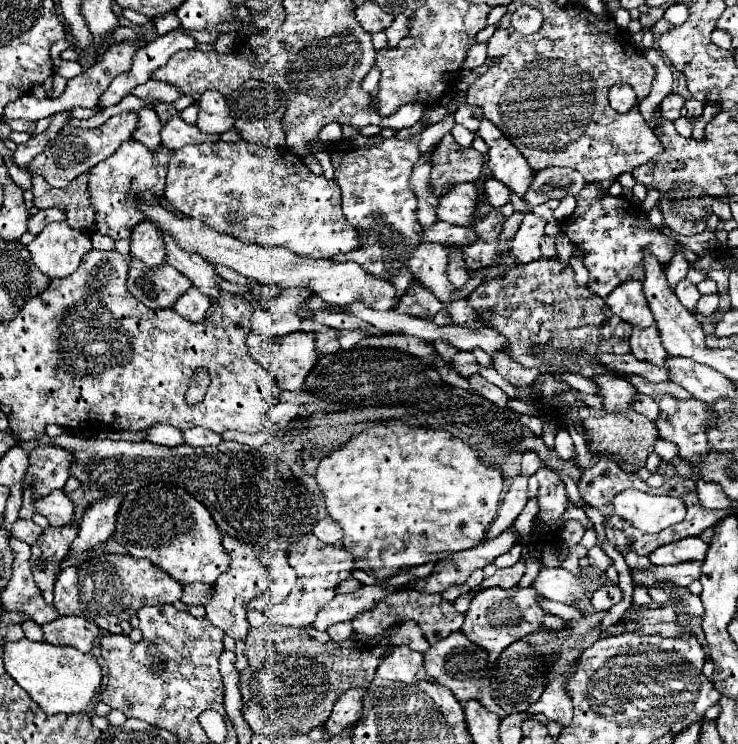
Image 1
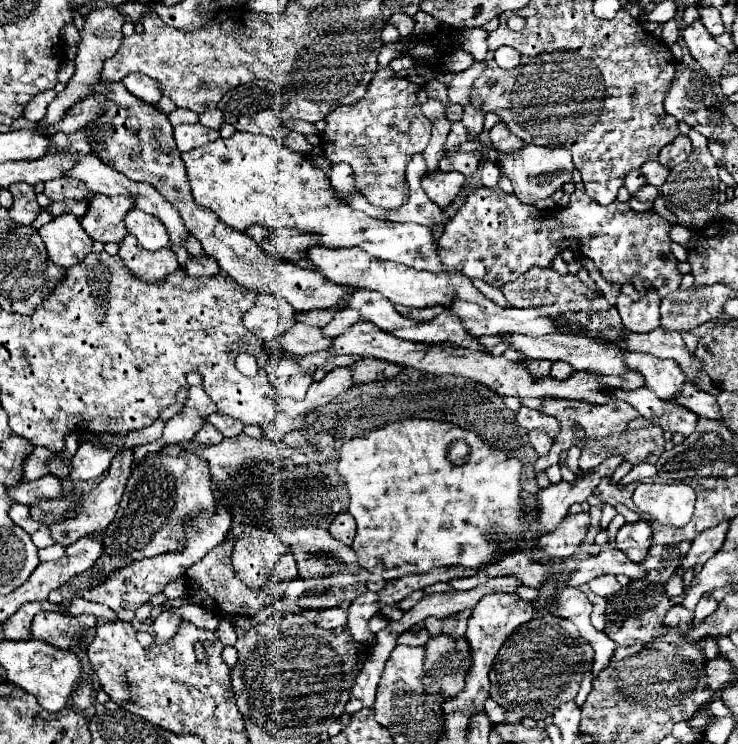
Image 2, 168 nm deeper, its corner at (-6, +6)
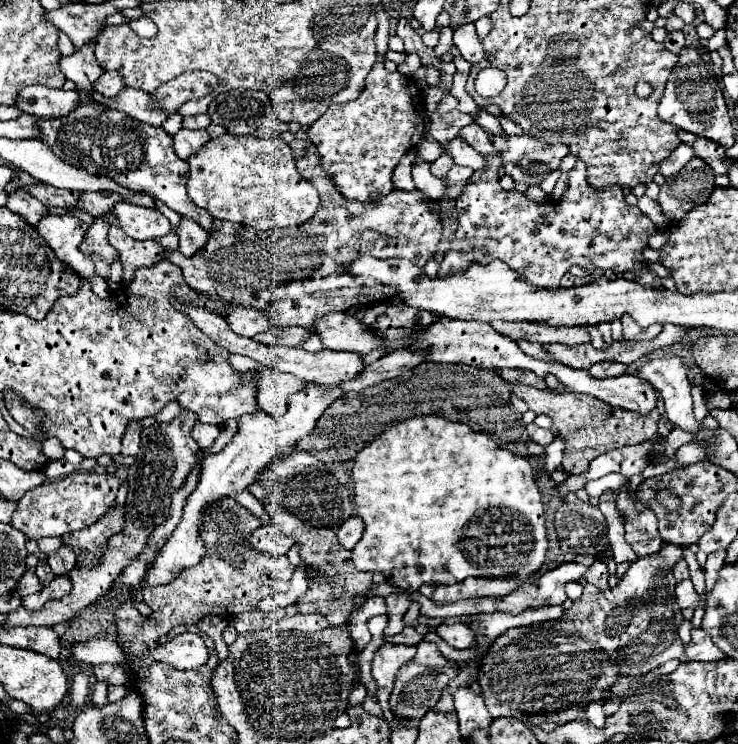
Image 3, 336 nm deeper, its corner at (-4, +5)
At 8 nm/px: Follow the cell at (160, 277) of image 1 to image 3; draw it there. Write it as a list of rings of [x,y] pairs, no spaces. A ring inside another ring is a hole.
[[[108,213],[108,217],[102,217],[108,221],[110,225],[110,231],[108,231],[108,243],[120,253],[120,261],[124,265],[124,273],[122,273],[122,279],[124,283],[132,281],[134,279],[134,273],[136,269],[140,267],[150,267],[158,261],[162,261],[164,257],[164,249],[148,239],[148,241],[138,241],[138,239],[132,239],[128,237],[122,227],[118,225],[116,217],[112,213]]]

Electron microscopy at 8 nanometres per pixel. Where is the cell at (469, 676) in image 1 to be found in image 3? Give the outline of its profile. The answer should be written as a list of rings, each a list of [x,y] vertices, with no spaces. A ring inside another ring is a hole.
[[[422,641],[418,645],[414,659],[408,661],[394,679],[394,689],[390,693],[390,707],[392,707],[392,713],[396,715],[396,719],[402,717],[406,721],[410,721],[410,719],[420,721],[424,717],[424,713],[428,713],[436,705],[436,701],[432,701],[432,699],[440,697],[438,691],[442,691],[446,687],[446,683],[456,677],[456,673],[458,671],[450,665],[448,659],[442,657],[442,653],[438,651],[438,647],[434,643]]]

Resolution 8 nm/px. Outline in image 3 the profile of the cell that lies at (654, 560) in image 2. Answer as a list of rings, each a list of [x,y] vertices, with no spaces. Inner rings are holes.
[[[666,545],[660,553],[634,561],[614,589],[602,591],[594,585],[584,585],[582,597],[574,601],[560,619],[516,627],[502,633],[482,655],[478,669],[478,685],[482,687],[482,697],[490,715],[494,719],[514,717],[530,723],[532,727],[538,727],[544,721],[564,725],[578,717],[568,715],[568,709],[584,709],[592,701],[610,699],[608,693],[618,677],[640,677],[670,659],[678,659],[682,655],[678,625],[684,617],[674,601],[674,587],[678,581],[670,575],[678,559],[682,559],[682,549],[678,545]]]

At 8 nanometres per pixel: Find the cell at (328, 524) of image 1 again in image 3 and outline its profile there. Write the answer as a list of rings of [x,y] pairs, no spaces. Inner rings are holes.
[[[350,517],[348,521],[344,521],[344,525],[338,531],[338,541],[342,543],[344,549],[354,549],[354,545],[362,539],[362,529],[364,529],[364,521],[360,517]]]

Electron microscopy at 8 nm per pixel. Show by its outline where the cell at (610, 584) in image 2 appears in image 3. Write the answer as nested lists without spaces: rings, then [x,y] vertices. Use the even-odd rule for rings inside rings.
[[[594,561],[588,571],[584,573],[584,579],[592,585],[596,585],[598,589],[608,589],[608,569],[606,569],[606,563],[604,561]]]

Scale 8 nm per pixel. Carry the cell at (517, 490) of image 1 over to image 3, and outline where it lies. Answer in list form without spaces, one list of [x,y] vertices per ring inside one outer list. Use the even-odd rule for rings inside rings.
[[[522,383],[510,385],[510,393],[526,401],[526,405],[534,413],[538,415],[544,413],[552,417],[558,433],[566,441],[562,467],[569,474],[581,474],[587,471],[590,462],[594,461],[594,457],[598,457],[598,453],[606,453],[608,449],[618,449],[626,445],[644,443],[658,437],[658,419],[660,419],[658,409],[650,411],[648,415],[640,415],[640,413],[630,413],[626,409],[614,409],[606,405],[604,401],[598,401],[584,393],[552,393],[552,391],[542,391],[538,387],[522,385]]]

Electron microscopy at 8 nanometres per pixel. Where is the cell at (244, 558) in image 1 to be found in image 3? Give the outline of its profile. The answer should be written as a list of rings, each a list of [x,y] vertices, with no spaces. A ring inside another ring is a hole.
[[[262,525],[250,537],[254,549],[268,555],[284,555],[294,545],[294,537],[284,535],[276,525]]]

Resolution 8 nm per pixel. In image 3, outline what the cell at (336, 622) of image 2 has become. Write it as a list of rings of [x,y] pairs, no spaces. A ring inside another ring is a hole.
[[[297,613],[292,617],[283,617],[276,625],[272,624],[270,627],[267,627],[268,630],[274,631],[296,630],[306,633],[306,635],[326,628],[328,628],[328,621],[326,621],[326,618],[323,615],[315,613]]]

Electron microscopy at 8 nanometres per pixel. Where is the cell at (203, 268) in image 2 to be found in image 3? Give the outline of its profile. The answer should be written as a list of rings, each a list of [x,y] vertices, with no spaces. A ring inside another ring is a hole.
[[[182,217],[182,221],[176,227],[176,235],[180,239],[180,251],[190,257],[194,255],[198,249],[202,249],[208,241],[208,231],[202,229],[196,221],[192,221],[190,217]]]

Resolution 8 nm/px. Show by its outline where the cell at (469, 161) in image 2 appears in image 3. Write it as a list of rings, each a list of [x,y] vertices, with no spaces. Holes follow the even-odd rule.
[[[454,165],[450,171],[448,171],[448,183],[460,183],[460,181],[468,181],[472,177],[472,169],[468,167],[458,167]]]

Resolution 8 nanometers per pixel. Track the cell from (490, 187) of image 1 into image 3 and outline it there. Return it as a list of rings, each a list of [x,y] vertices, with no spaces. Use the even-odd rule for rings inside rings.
[[[454,137],[452,141],[448,141],[446,145],[444,145],[444,151],[452,157],[452,161],[456,163],[456,165],[464,165],[464,167],[472,167],[472,169],[482,169],[482,165],[484,165],[484,157],[478,153],[478,151],[474,151],[462,137]]]

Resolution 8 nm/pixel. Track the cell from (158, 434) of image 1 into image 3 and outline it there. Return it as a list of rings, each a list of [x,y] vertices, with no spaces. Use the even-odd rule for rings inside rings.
[[[260,369],[240,373],[242,383],[232,387],[224,395],[204,395],[204,393],[182,393],[178,397],[180,407],[198,413],[198,421],[222,425],[228,419],[238,419],[246,413],[254,413],[256,405],[256,383],[260,379]]]

